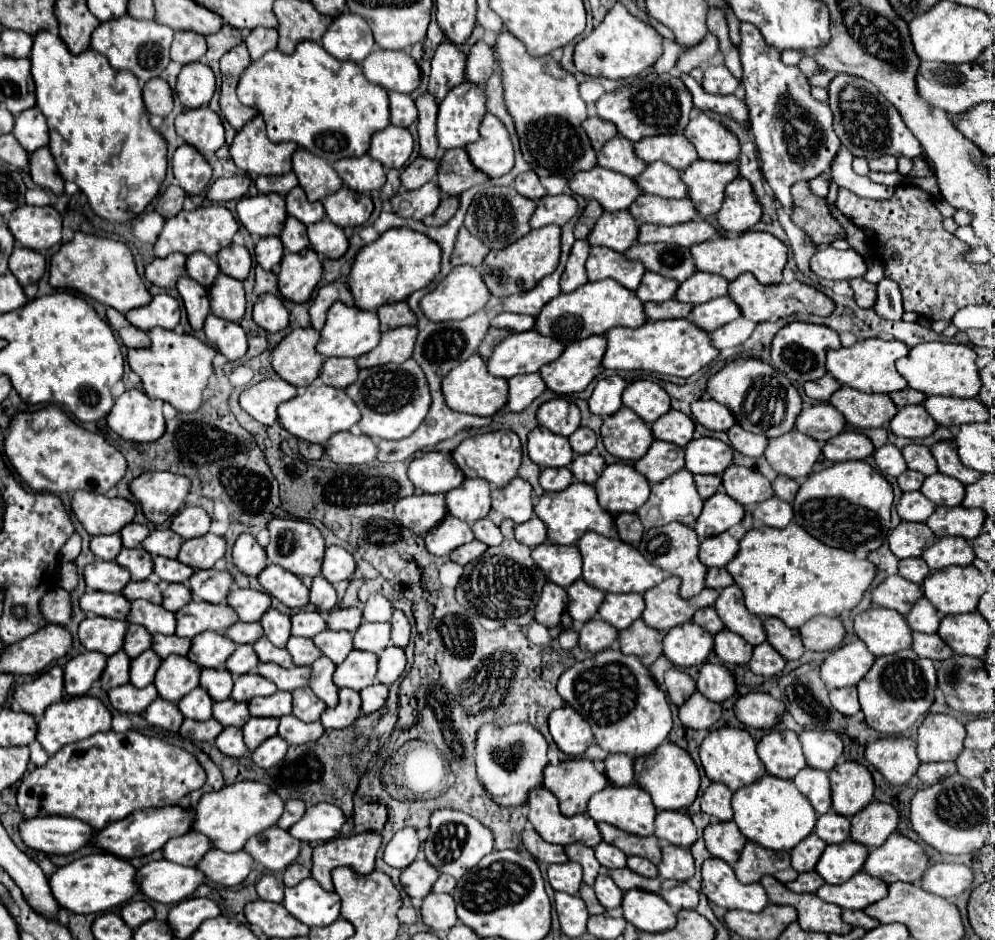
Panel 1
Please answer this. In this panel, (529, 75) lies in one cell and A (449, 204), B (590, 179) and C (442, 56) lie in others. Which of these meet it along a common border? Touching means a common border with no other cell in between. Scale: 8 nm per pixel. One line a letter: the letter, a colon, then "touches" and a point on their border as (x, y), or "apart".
A: apart
B: touches (581, 171)
C: apart

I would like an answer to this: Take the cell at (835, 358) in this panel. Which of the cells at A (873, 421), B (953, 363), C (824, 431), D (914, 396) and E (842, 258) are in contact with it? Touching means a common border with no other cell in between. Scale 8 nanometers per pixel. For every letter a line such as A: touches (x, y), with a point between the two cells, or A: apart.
A: touches (864, 391)
B: touches (898, 370)
C: apart
D: touches (898, 390)
E: apart

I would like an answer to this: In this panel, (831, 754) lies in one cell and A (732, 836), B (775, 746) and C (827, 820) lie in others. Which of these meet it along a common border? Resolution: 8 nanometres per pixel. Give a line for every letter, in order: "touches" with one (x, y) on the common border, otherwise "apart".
A: apart
B: touches (802, 750)
C: apart

